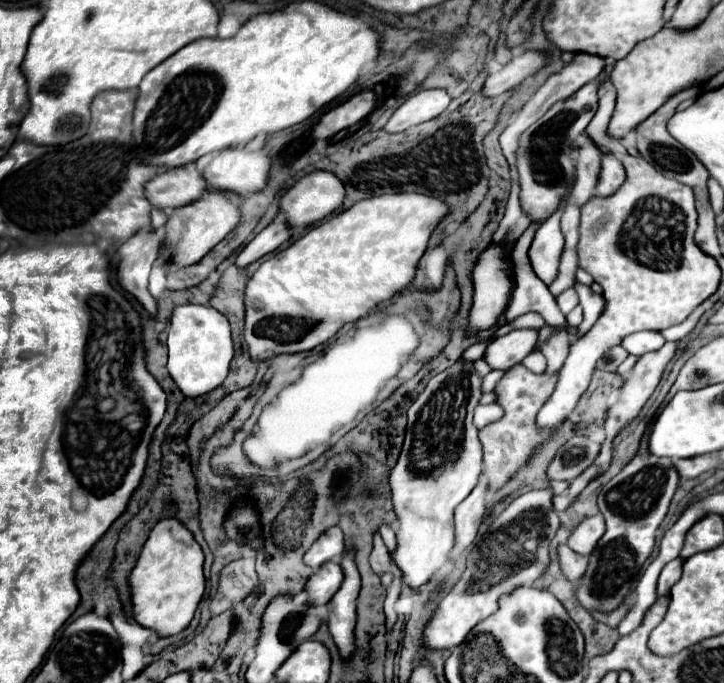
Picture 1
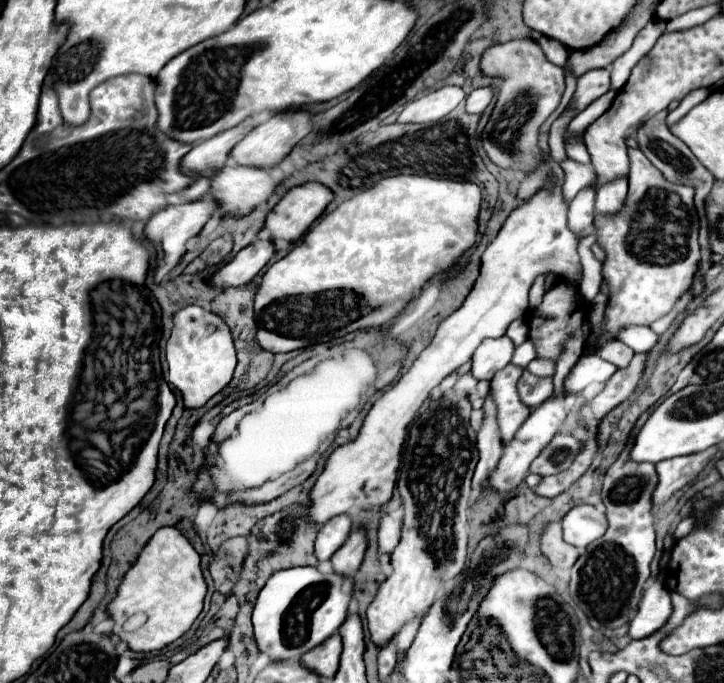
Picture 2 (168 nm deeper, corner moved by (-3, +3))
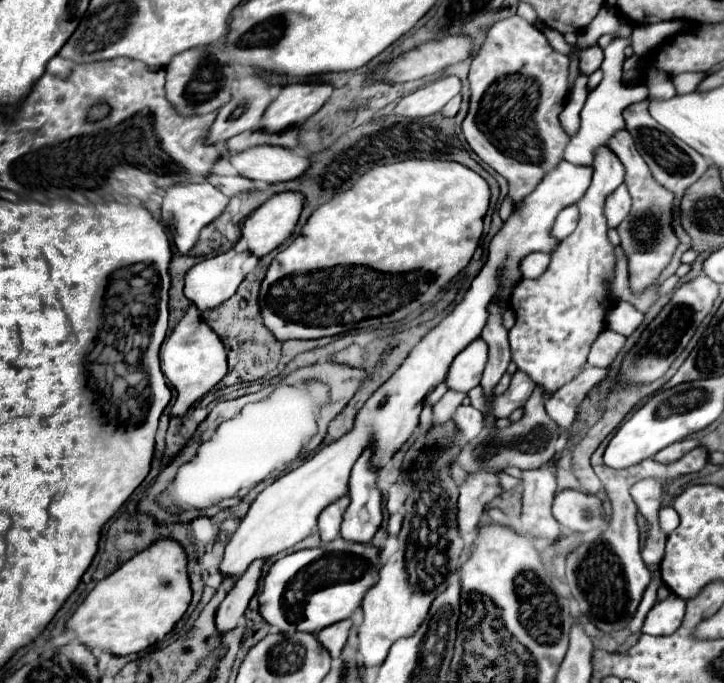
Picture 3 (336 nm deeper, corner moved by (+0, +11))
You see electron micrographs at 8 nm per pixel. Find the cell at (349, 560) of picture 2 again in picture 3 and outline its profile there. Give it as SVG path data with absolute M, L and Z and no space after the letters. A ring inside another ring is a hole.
M365 450L359 464L351 472L349 498L351 504L343 516L341 538L347 542L369 544L381 526L381 492L375 486L377 474L369 468L371 452Z

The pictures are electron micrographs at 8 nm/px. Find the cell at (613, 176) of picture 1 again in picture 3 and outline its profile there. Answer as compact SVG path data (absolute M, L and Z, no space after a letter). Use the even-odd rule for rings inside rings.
M621 184L605 200L603 210L605 210L605 218L607 218L609 228L615 228L629 214L629 208L631 208L631 196L629 196L625 184Z

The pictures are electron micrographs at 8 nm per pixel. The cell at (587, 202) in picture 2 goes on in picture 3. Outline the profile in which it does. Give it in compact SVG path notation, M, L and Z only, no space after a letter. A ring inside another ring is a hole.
M577 204L567 206L565 210L559 212L557 222L553 226L553 236L563 240L565 236L569 236L573 232L573 228L577 228L577 220L579 220L579 212L577 212Z

